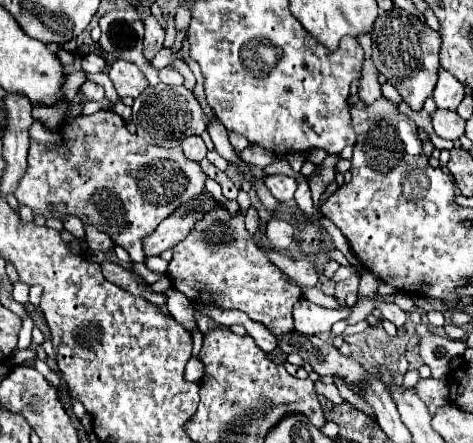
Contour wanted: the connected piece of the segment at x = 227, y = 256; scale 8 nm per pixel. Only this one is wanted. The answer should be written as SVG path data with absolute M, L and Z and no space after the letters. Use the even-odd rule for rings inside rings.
M214 203L212 209L206 211L204 217L194 223L188 237L184 241L180 241L178 245L174 245L174 249L172 249L174 257L168 265L166 277L194 305L218 305L222 309L244 311L250 319L264 323L276 337L280 337L294 329L292 307L294 307L294 303L298 303L302 299L302 289L298 285L294 285L288 279L288 275L268 259L268 255L256 243L254 235L248 233L244 219L246 217L242 215L242 211L236 211L236 215L232 215L224 203Z

